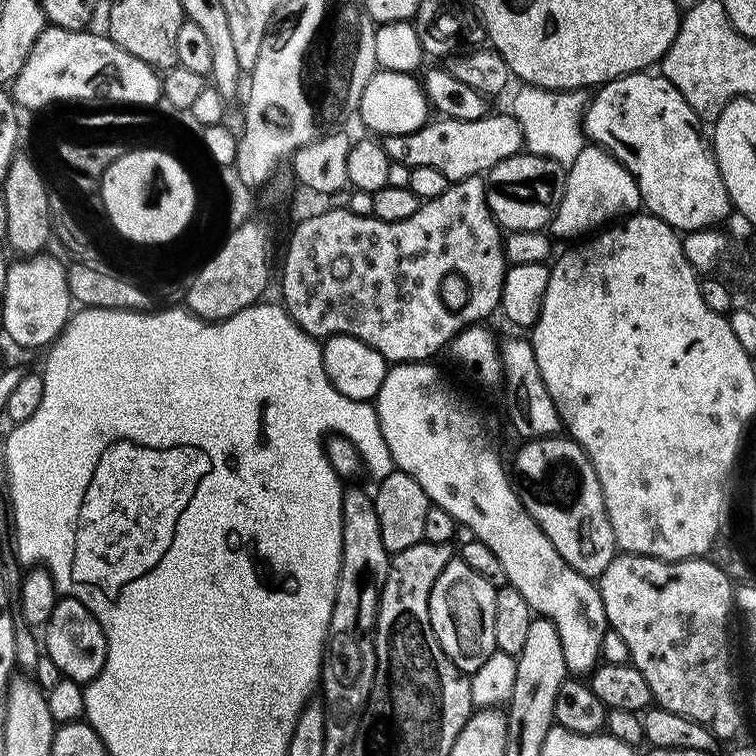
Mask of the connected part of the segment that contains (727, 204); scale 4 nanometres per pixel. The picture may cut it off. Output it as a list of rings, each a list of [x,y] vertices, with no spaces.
[[[648,70],[632,72],[629,76],[619,76],[608,84],[599,85],[584,110],[584,135],[593,145],[601,146],[618,163],[624,164],[626,170],[637,180],[643,207],[651,215],[662,218],[662,222],[675,228],[677,233],[699,232],[702,228],[719,225],[719,220],[726,219],[733,207],[716,165],[712,145],[705,133],[703,136],[695,128],[698,117],[686,98],[678,94],[678,90],[664,75],[651,76],[652,74]]]

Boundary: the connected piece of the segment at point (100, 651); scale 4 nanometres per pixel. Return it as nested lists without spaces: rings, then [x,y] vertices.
[[[73,596],[57,599],[48,623],[42,628],[42,648],[54,661],[54,666],[58,666],[63,679],[85,686],[91,685],[91,680],[92,683],[99,681],[100,671],[104,669],[108,657],[102,626],[98,626],[94,614],[90,614],[90,610],[86,610],[86,606],[82,606],[82,602],[78,602]]]

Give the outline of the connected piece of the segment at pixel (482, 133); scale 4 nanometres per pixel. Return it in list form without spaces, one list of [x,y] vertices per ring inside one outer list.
[[[489,114],[477,120],[432,118],[410,134],[384,136],[382,143],[392,162],[402,162],[402,166],[410,169],[434,166],[450,182],[487,174],[498,162],[521,155],[525,147],[522,128],[511,114]]]

